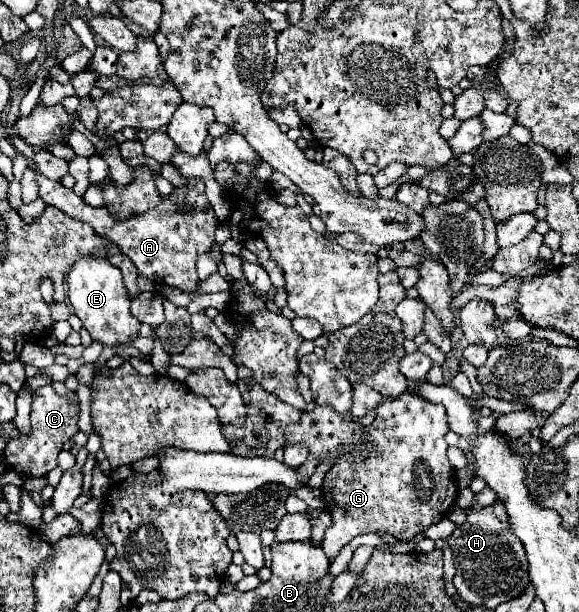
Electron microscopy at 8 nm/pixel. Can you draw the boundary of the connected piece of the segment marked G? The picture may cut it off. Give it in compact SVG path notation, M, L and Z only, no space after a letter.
M403 393L395 399L383 401L381 407L377 407L377 417L369 425L369 433L379 455L367 459L361 467L349 467L349 463L341 459L327 471L323 481L325 509L333 517L333 527L327 529L325 541L321 545L329 561L335 561L341 547L357 535L379 531L395 535L397 539L413 539L415 535L425 531L429 525L441 521L449 513L457 499L457 485L453 477L453 467L447 459L447 431L449 423L445 409L441 405L421 399L415 393Z

